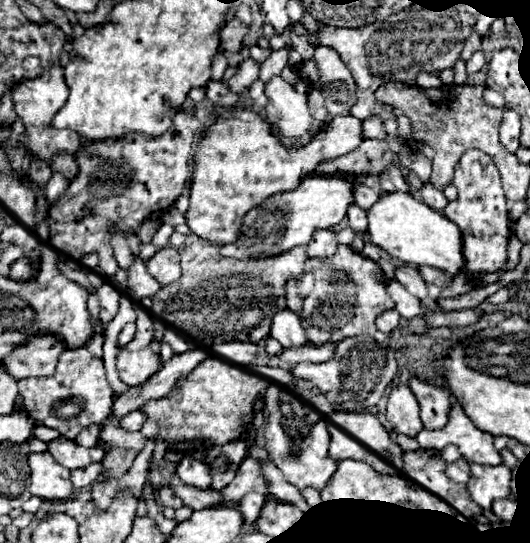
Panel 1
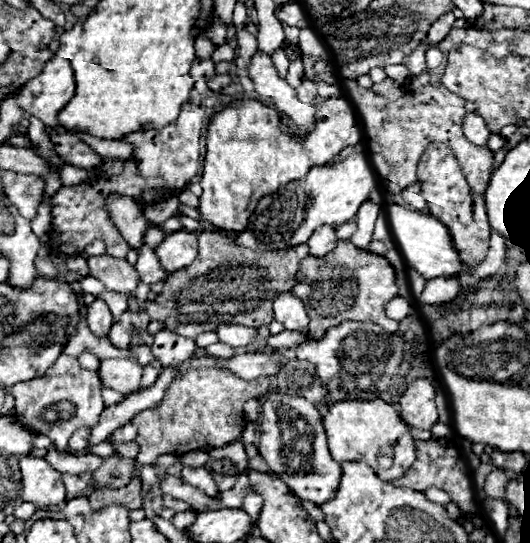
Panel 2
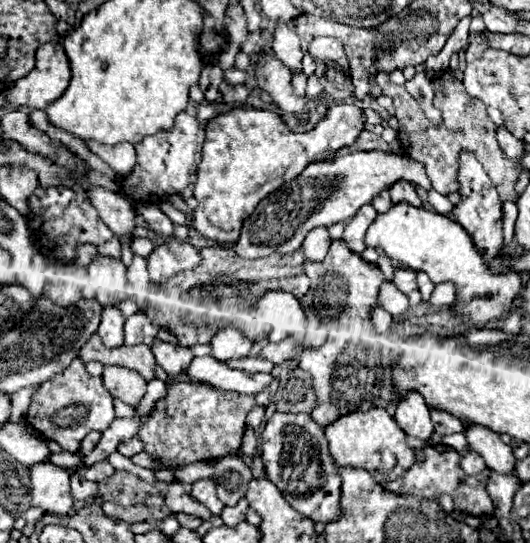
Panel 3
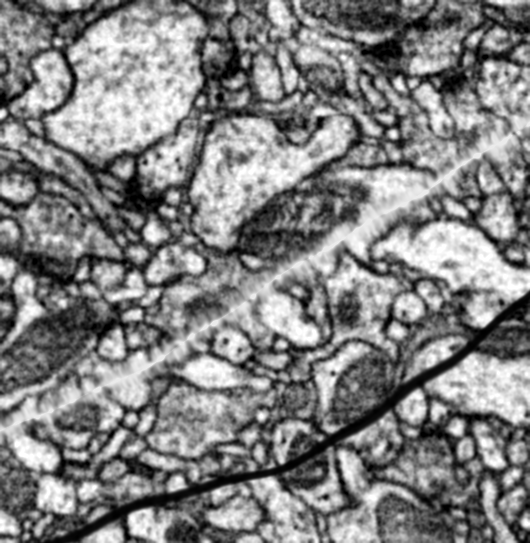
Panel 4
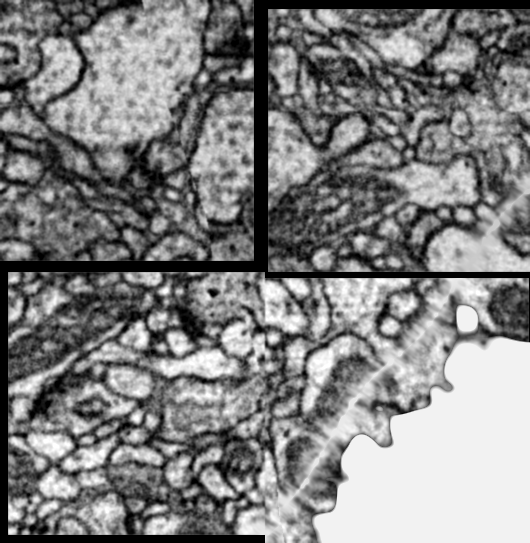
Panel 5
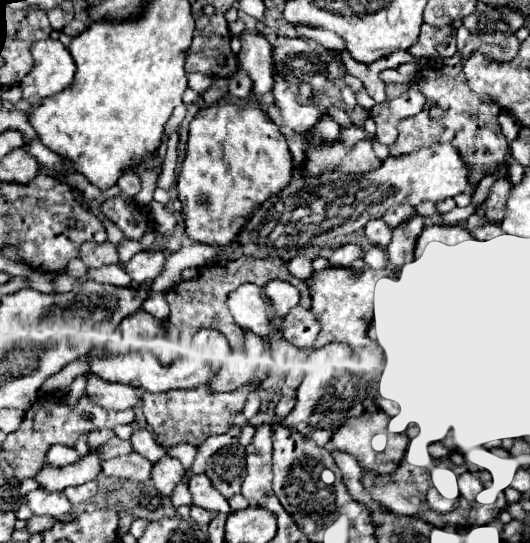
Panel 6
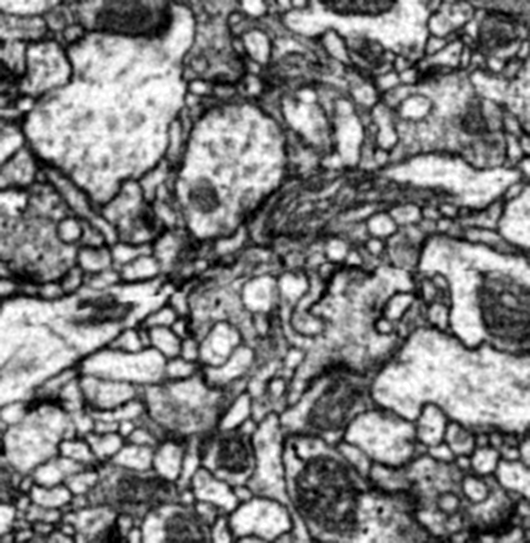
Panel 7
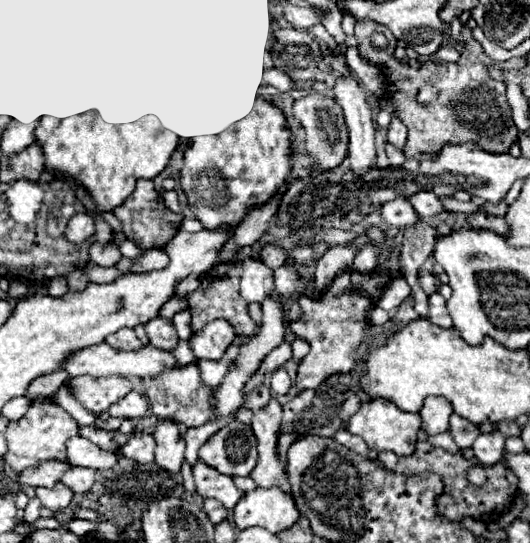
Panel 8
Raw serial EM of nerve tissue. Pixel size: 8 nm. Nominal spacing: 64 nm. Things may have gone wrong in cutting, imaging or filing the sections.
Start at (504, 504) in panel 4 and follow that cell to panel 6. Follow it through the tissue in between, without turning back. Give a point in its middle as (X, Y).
(513, 531)

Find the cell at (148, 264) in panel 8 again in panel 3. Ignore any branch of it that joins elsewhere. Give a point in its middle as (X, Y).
(174, 255)

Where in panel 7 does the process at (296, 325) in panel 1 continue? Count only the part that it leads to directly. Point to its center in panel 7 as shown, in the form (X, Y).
(260, 295)

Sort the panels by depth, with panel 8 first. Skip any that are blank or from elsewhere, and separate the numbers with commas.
8, 7, 6, 5, 4, 3, 2, 1

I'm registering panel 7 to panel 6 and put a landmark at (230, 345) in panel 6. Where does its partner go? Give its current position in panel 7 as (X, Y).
(245, 334)

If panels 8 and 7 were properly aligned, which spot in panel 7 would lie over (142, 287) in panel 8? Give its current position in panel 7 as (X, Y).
(130, 293)

